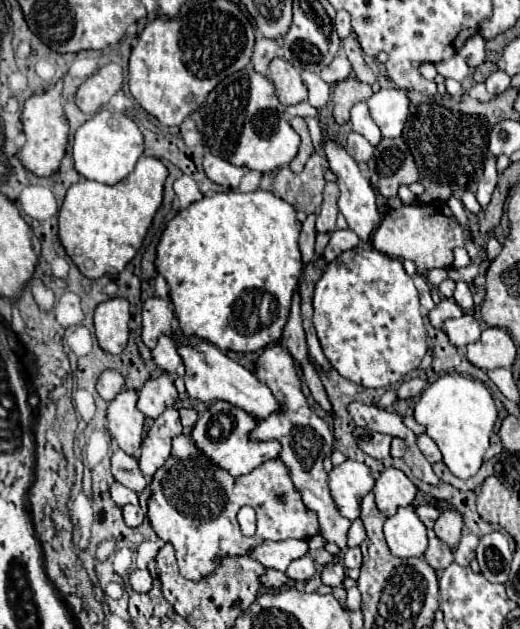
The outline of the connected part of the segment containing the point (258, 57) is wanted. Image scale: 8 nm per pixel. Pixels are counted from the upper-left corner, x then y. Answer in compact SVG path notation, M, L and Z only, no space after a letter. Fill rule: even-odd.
M257 35L255 51L253 51L253 57L251 57L251 67L265 75L269 61L279 55L279 47L281 47L279 41L271 41L271 39L265 39L263 35Z

